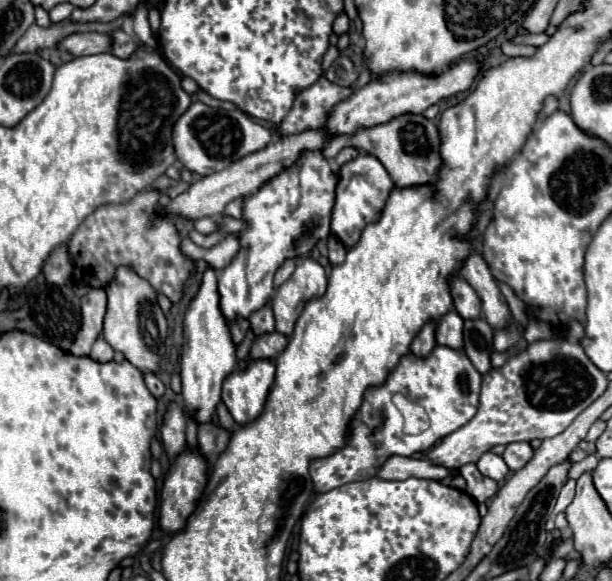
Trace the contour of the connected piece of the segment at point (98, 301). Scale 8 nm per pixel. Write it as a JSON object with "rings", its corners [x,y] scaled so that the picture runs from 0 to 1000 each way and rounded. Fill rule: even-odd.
{"rings":[[[150,497],[134,511],[134,563],[114,597],[118,611],[147,611],[147,597],[167,573],[167,549],[173,539],[170,497]]]}

